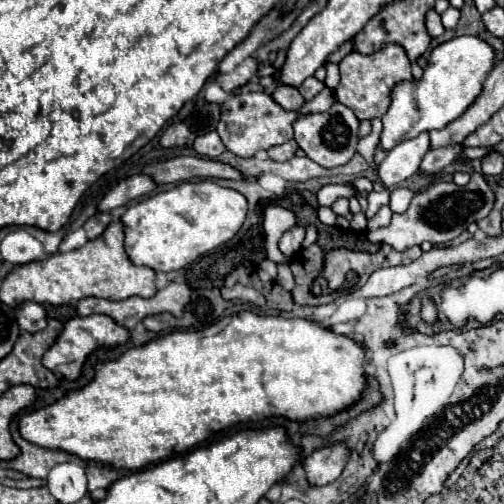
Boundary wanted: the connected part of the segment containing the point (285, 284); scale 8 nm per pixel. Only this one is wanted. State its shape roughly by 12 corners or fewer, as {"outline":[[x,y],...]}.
{"outline":[[279,263],[279,283],[287,291],[295,281],[287,263]]}

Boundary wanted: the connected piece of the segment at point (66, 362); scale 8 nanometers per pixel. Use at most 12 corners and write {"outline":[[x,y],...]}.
{"outline":[[105,315],[74,316],[45,351],[43,365],[77,379],[97,347],[129,331]]}

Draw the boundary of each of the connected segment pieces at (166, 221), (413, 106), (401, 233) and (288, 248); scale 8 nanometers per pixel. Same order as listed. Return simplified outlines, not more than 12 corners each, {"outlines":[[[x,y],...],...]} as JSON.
{"outlines":[[[185,181],[121,215],[135,265],[177,271],[235,237],[247,199]],[[479,37],[435,47],[421,79],[391,89],[379,147],[443,129],[493,65]],[[481,173],[413,197],[371,243],[397,251],[447,243],[487,217],[495,195]],[[295,225],[279,241],[283,255],[293,257],[303,243],[305,229]]]}

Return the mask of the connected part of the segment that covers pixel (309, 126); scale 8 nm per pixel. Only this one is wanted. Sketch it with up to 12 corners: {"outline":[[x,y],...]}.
{"outline":[[339,101],[299,115],[293,139],[321,167],[357,151],[359,119]]}

